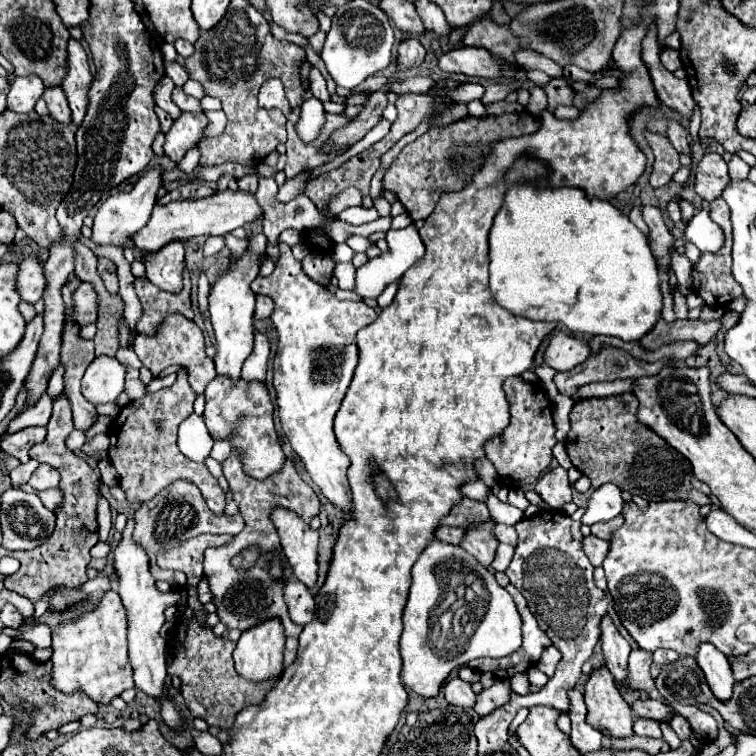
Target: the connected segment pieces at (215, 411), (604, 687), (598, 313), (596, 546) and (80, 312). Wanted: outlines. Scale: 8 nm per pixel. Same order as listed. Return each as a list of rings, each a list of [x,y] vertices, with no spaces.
[[[217,376],[213,382],[209,382],[205,390],[203,418],[213,440],[227,440],[233,434],[231,450],[239,454],[239,460],[247,476],[263,480],[267,476],[281,472],[285,464],[285,454],[281,450],[279,436],[273,424],[273,404],[265,382],[239,380],[237,384],[233,384],[227,376]]]
[[[605,664],[593,668],[585,684],[585,704],[587,704],[587,724],[613,738],[633,736],[635,716],[631,712],[631,706],[623,700]]]
[[[509,188],[489,232],[489,260],[493,298],[515,316],[563,322],[573,334],[605,334],[625,342],[641,340],[661,318],[661,282],[647,236],[611,202],[587,200],[581,188]]]
[[[593,534],[585,536],[583,538],[583,552],[587,554],[587,558],[591,560],[593,566],[601,566],[605,556],[607,556],[607,550],[609,550],[609,542],[607,540],[601,540]]]
[[[83,282],[73,292],[73,304],[75,304],[75,320],[83,328],[85,324],[91,324],[97,320],[97,306],[95,306],[95,290],[89,282]]]

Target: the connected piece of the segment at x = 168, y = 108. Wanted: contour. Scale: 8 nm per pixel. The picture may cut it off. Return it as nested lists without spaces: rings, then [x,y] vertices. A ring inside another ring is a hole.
[[[163,76],[161,80],[159,80],[159,84],[155,84],[155,102],[157,102],[157,106],[159,108],[163,108],[165,112],[169,112],[171,114],[171,118],[175,120],[175,118],[179,118],[181,116],[181,110],[175,106],[175,102],[171,100],[171,92],[173,92],[173,88],[175,88],[175,84],[173,84],[173,80],[169,78],[169,76]]]

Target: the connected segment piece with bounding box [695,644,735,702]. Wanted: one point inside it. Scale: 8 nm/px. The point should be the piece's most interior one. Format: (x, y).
(717, 671)

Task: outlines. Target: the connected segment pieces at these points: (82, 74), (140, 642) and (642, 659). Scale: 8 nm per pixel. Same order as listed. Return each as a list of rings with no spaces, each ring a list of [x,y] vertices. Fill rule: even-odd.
[[[69,40],[67,52],[69,52],[69,60],[67,60],[69,70],[67,70],[67,78],[63,80],[63,90],[73,110],[73,122],[81,124],[87,110],[87,92],[93,76],[91,76],[87,54],[77,40]]]
[[[129,520],[125,526],[125,532],[123,532],[123,540],[113,550],[115,568],[119,574],[119,596],[121,596],[121,602],[127,610],[127,618],[129,618],[129,636],[127,636],[129,638],[129,658],[131,658],[131,666],[133,666],[133,674],[135,674],[135,686],[139,690],[143,690],[147,696],[161,702],[163,722],[171,730],[177,732],[177,730],[181,730],[183,720],[181,720],[177,706],[171,702],[171,698],[167,696],[167,690],[165,690],[165,678],[167,678],[165,650],[167,650],[167,642],[159,636],[159,630],[165,622],[165,608],[179,604],[181,596],[179,596],[179,590],[173,590],[173,588],[169,592],[157,590],[155,580],[149,572],[149,558],[147,558],[145,550],[131,540],[133,526],[135,526],[135,522]]]
[[[633,650],[629,656],[629,686],[633,690],[643,690],[647,692],[649,698],[655,700],[663,700],[663,696],[659,696],[655,682],[651,678],[651,652],[647,650]]]

